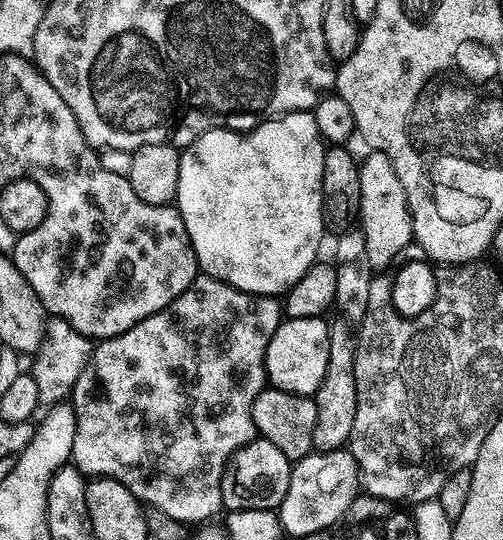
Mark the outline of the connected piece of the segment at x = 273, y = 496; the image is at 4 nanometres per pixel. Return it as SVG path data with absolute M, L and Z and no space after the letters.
M262 438L250 440L245 447L240 447L228 459L222 473L222 501L229 512L236 510L276 511L282 505L290 489L290 473L293 460L282 453L270 441Z

